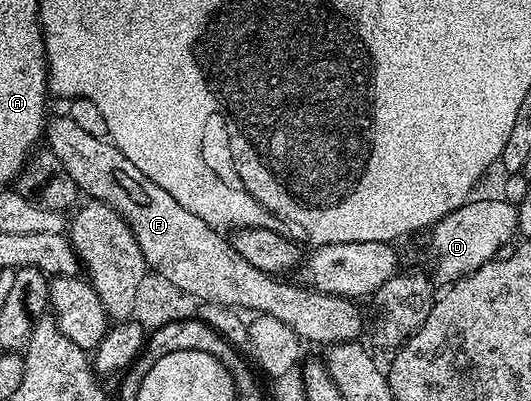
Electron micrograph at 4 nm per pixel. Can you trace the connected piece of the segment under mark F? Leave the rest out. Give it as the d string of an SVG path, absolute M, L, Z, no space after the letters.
M60 115L45 124L44 141L46 147L61 159L77 190L118 211L134 231L145 264L179 290L186 291L199 302L224 304L244 311L253 309L251 312L256 315L274 315L304 343L313 341L316 345L329 347L344 341L356 341L360 337L358 335L364 329L364 313L353 298L319 293L317 289L298 283L291 285L284 281L288 279L258 271L242 259L227 236L171 198L109 140L87 134L67 115Z

